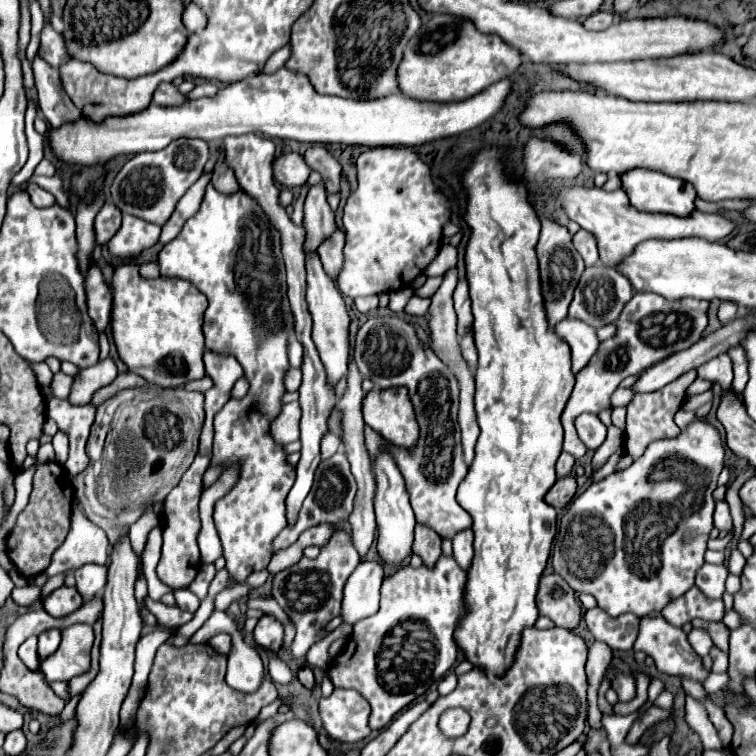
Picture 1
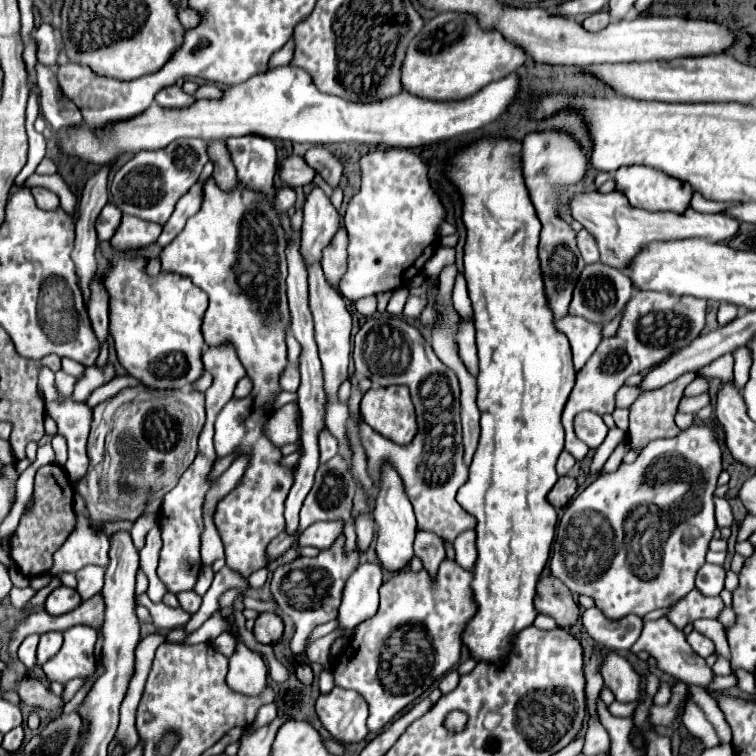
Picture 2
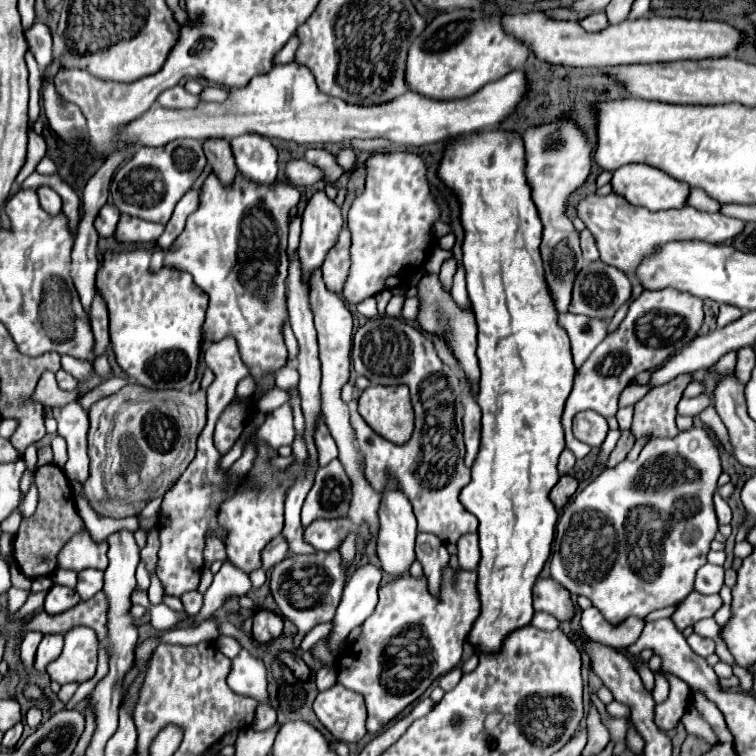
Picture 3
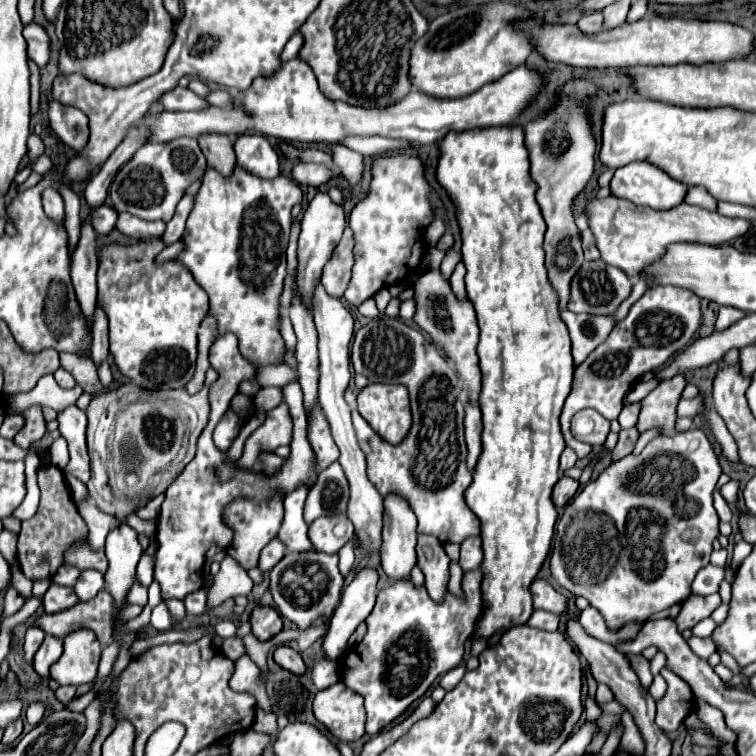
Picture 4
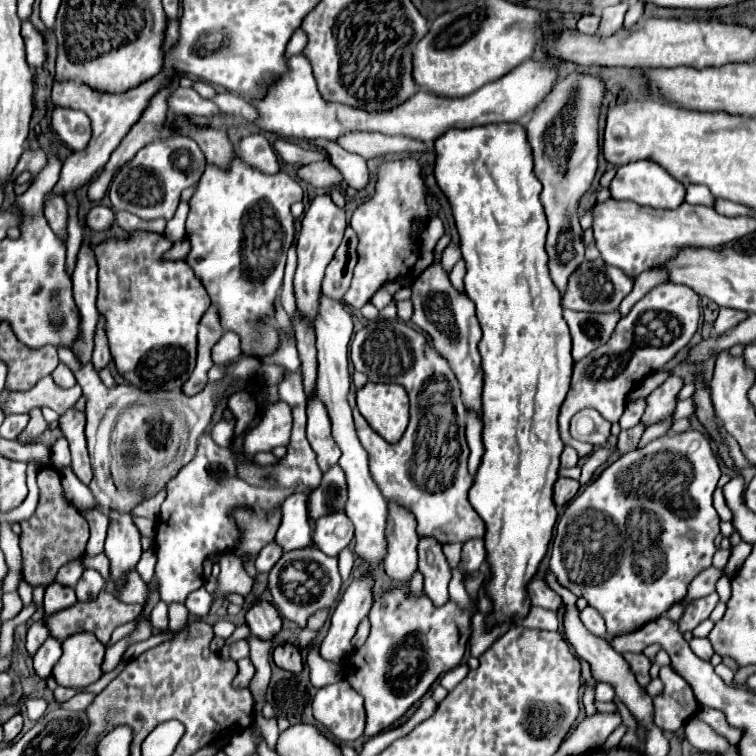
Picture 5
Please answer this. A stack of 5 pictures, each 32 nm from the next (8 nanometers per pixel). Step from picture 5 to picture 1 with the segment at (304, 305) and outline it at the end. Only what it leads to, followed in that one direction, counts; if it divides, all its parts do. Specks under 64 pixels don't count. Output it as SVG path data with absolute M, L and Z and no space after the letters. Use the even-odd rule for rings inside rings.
M314 184L308 190L304 202L304 230L306 230L306 244L304 250L318 250L318 244L328 232L334 232L334 212L326 202L326 190L322 184Z

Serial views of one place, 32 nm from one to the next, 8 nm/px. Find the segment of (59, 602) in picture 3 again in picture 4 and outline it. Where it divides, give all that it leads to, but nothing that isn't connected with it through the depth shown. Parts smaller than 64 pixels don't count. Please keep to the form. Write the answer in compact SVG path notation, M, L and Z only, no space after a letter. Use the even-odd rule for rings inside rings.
M52 584L48 588L48 592L44 594L44 612L56 614L56 612L72 608L76 602L78 602L78 596L76 596L74 588Z

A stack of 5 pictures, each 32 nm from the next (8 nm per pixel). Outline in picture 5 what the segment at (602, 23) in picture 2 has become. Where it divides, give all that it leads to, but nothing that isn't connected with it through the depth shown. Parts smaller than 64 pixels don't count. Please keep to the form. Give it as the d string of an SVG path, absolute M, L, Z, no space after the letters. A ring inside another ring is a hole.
M586 14L578 20L578 30L582 34L596 34L600 26L600 16L598 14Z

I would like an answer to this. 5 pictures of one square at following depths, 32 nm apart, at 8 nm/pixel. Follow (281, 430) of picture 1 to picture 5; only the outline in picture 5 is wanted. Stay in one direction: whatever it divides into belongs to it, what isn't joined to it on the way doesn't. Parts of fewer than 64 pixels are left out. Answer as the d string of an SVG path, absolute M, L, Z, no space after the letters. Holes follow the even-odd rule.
M278 402L264 410L262 422L250 430L244 440L244 457L253 462L256 452L272 450L276 446L288 446L292 432L292 414L288 404Z

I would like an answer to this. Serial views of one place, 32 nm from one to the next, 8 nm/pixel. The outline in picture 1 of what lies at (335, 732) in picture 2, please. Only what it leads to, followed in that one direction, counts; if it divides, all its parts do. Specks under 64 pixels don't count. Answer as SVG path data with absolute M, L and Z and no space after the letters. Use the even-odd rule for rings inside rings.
M334 690L330 698L320 700L324 730L336 742L360 742L372 730L368 726L370 704L356 690Z

